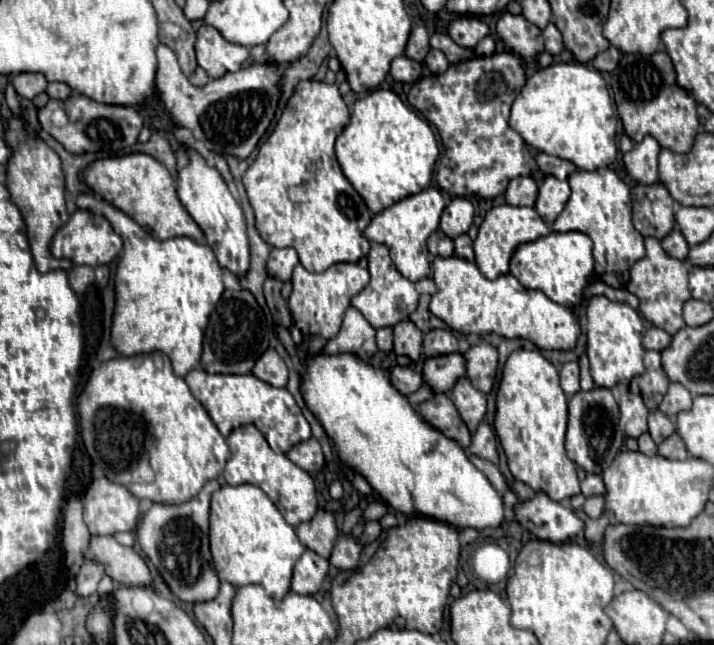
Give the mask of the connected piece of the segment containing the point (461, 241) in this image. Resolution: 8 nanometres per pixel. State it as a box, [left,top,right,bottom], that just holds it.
[455,234,473,260]

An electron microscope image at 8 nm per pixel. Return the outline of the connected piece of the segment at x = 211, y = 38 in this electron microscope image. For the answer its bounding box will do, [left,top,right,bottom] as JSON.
[195,24,249,78]

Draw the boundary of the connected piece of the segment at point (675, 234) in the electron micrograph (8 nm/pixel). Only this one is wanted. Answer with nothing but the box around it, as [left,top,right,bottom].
[661,226,689,260]

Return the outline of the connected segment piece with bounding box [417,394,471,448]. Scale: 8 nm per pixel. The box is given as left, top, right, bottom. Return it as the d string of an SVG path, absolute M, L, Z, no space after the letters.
M435 394L429 400L429 406L421 404L421 406L417 406L417 412L429 426L443 432L447 438L455 440L461 448L469 448L471 434L469 434L465 422L459 418L459 412L455 410L455 406L447 394Z

